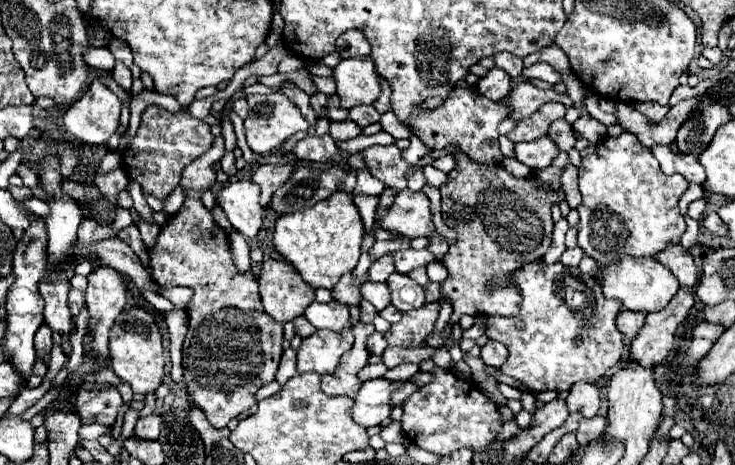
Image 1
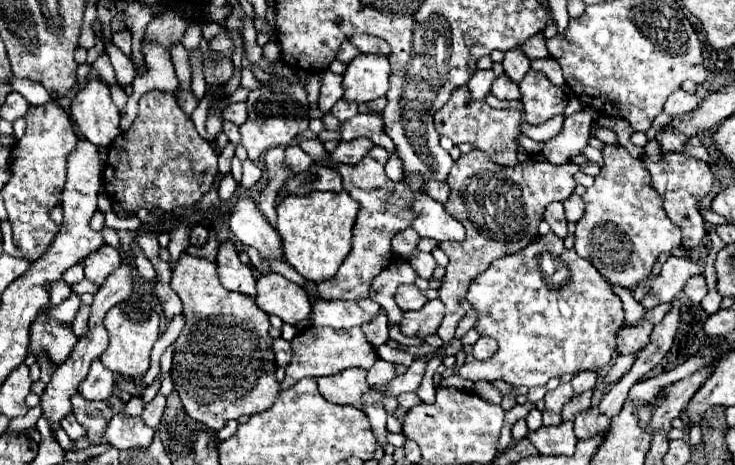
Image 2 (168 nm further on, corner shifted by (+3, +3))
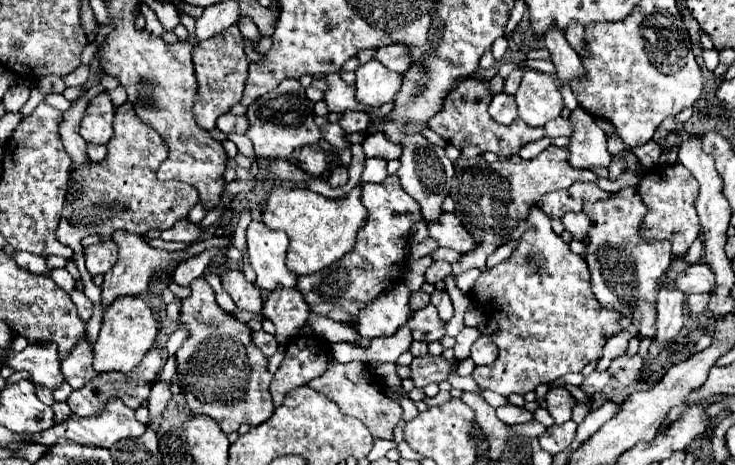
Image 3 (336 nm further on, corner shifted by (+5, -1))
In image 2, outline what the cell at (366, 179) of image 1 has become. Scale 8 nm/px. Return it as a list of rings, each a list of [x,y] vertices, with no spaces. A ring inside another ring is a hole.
[[[306,139],[300,141],[298,147],[302,151],[308,151],[312,161],[324,161],[332,169],[336,169],[344,179],[344,189],[350,193],[352,199],[360,203],[360,211],[354,223],[354,237],[352,237],[352,253],[346,257],[346,261],[340,265],[334,279],[328,279],[328,283],[318,283],[318,297],[320,299],[366,299],[368,289],[372,285],[372,279],[392,263],[392,251],[390,251],[390,239],[398,233],[410,227],[410,221],[414,219],[414,213],[410,209],[412,191],[406,187],[404,181],[392,183],[386,173],[384,165],[388,161],[388,153],[382,147],[374,147],[358,165],[344,165],[334,163],[330,153],[324,149],[324,143],[318,139]]]

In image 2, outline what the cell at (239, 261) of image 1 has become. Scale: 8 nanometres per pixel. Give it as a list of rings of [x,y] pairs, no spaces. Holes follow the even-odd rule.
[[[230,241],[220,243],[218,249],[218,275],[220,275],[220,283],[228,289],[228,291],[238,291],[238,293],[246,293],[246,295],[256,295],[256,279],[252,275],[252,267],[244,265],[238,259],[238,251]]]

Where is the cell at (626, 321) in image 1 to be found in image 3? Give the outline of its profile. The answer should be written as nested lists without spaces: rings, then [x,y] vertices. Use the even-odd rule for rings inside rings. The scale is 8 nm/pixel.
[[[622,355],[618,359],[612,361],[610,365],[610,375],[616,377],[622,385],[632,385],[634,381],[638,381],[644,373],[644,365],[642,365],[642,357],[640,355],[634,355],[634,357],[628,357],[628,355]]]

